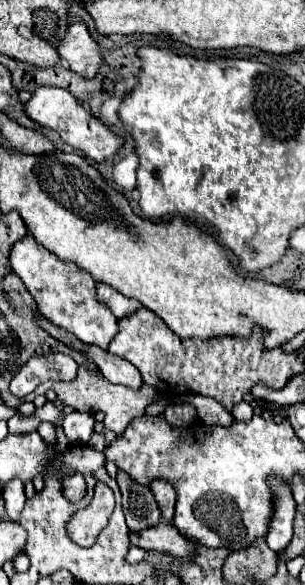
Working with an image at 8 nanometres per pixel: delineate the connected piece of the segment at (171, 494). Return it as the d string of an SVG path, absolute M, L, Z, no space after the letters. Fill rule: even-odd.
M153 478L151 484L149 484L149 488L151 488L153 494L155 494L155 500L157 500L159 508L161 508L163 518L165 518L167 522L171 522L173 510L175 510L175 498L177 498L173 484L169 484L169 482L163 480L163 478Z

